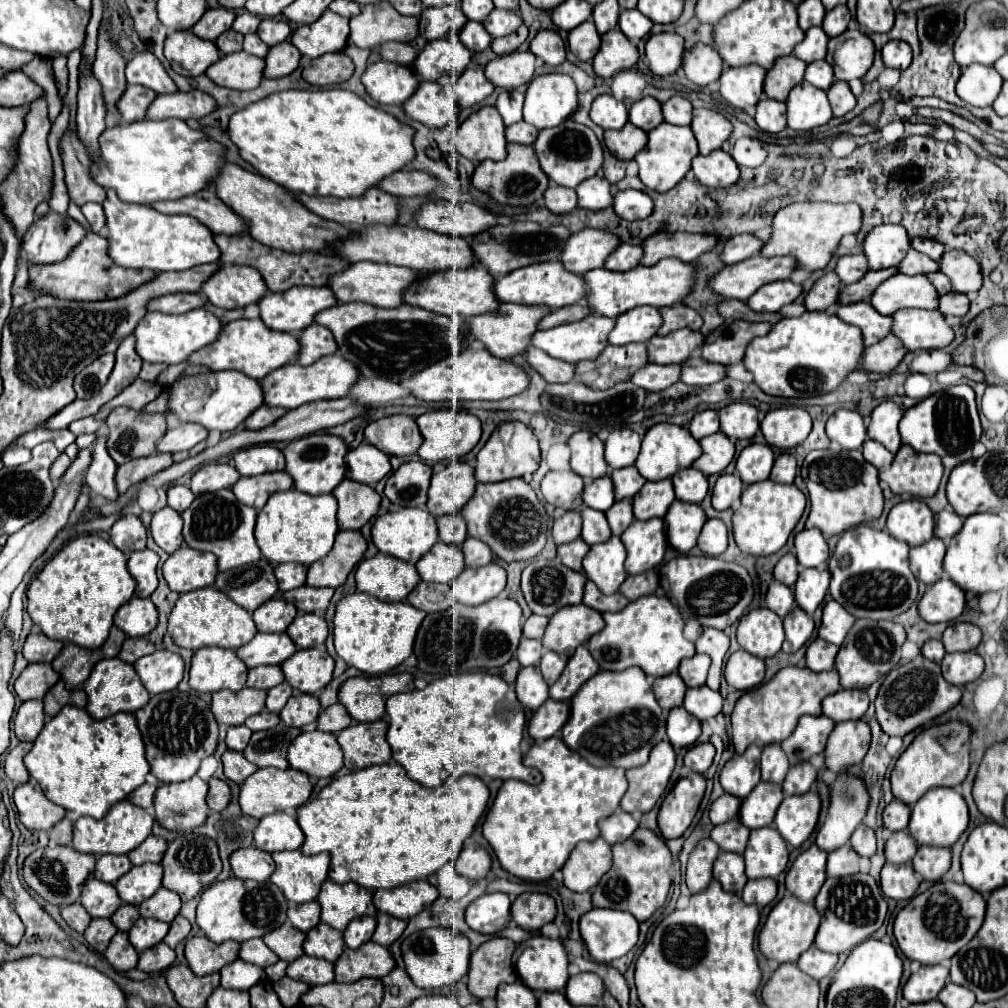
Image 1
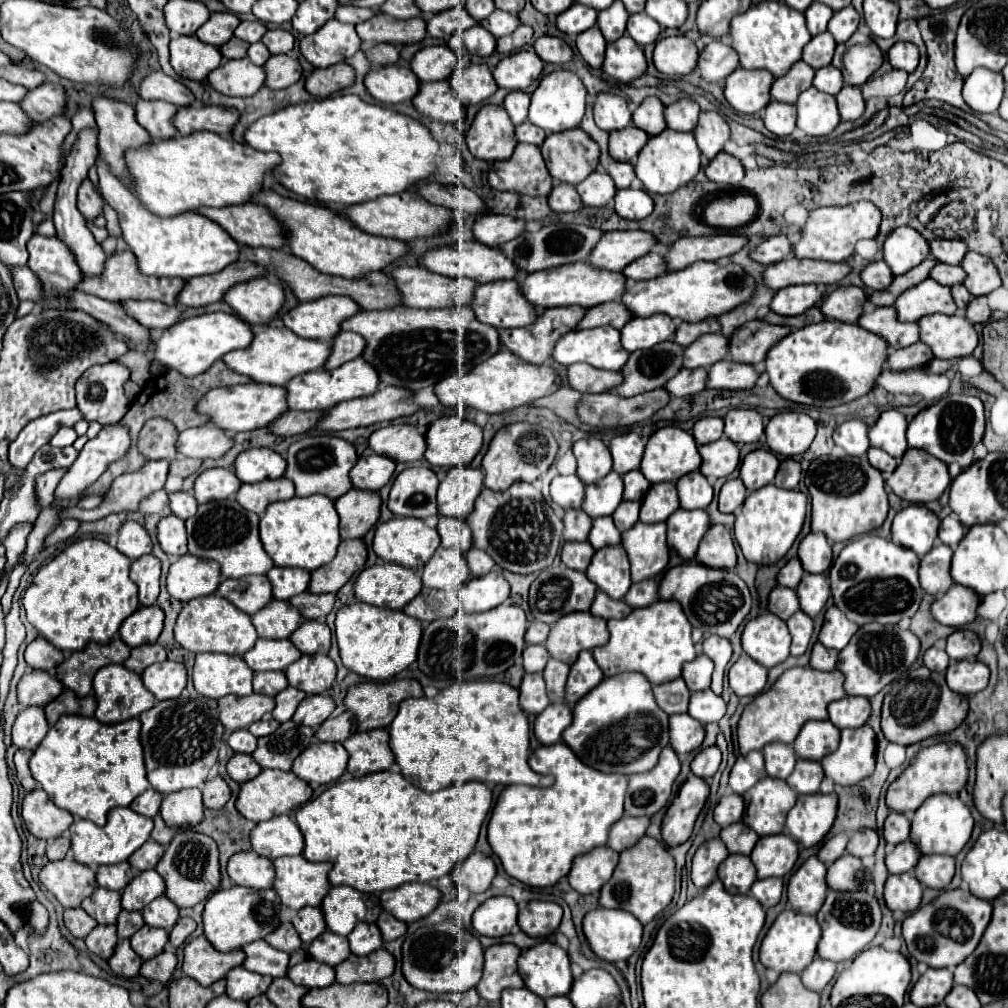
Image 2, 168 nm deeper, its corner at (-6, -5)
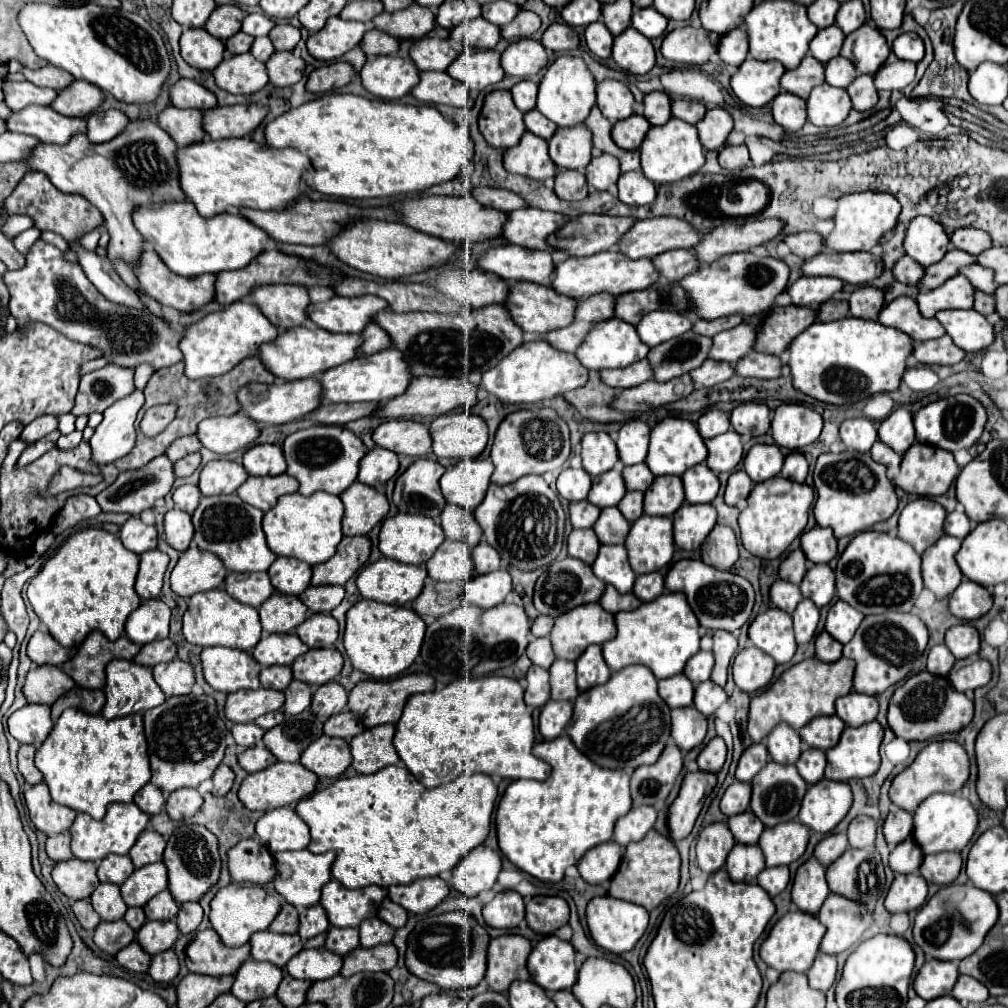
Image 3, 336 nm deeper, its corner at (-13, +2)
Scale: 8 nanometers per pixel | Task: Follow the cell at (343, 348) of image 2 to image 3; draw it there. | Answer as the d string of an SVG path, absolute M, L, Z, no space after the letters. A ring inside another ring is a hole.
M375 322L367 324L367 328L363 330L363 344L359 348L359 356L369 356L369 354L377 354L381 350L387 350L393 346L393 342L389 342L389 334L385 334L381 330L381 326L377 326Z

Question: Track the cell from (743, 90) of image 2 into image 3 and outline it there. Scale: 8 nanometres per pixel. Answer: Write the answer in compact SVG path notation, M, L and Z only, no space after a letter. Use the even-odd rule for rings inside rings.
M747 58L739 66L737 74L731 76L731 88L743 104L759 108L779 94L779 78L783 76L783 72L785 68L781 62L761 62Z

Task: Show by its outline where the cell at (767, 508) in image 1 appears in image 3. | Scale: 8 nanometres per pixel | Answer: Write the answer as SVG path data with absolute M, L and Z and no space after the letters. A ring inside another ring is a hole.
M781 476L755 484L747 498L747 508L739 514L741 544L759 558L779 558L789 544L805 530L809 506L813 502L813 490L807 484L785 480Z

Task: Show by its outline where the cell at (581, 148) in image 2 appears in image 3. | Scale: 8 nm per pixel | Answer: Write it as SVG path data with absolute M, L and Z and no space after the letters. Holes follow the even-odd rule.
M583 124L571 128L557 128L549 140L549 156L561 170L581 170L591 160L591 134Z

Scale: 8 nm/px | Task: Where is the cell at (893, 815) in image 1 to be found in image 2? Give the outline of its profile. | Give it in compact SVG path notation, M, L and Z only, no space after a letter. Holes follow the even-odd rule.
M890 811L890 815L886 817L884 823L884 839L888 845L898 845L902 841L906 841L910 835L910 819L902 813Z

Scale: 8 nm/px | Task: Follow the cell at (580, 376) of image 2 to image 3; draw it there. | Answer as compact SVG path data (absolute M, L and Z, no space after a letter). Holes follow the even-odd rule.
M639 360L627 368L601 370L601 378L613 388L633 388L647 380L653 380L653 370L649 370L649 360Z

